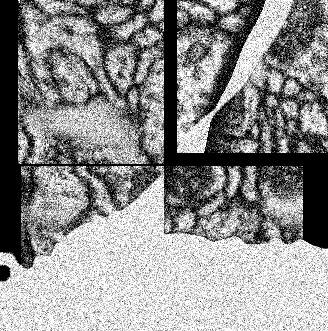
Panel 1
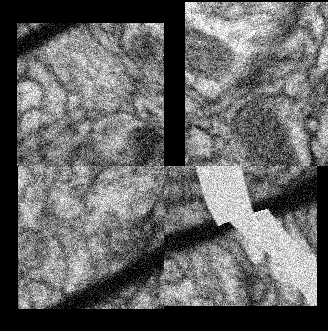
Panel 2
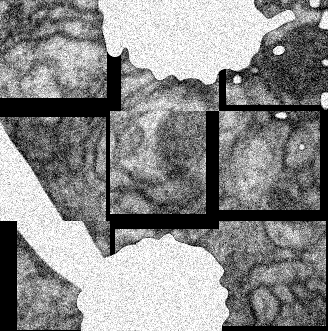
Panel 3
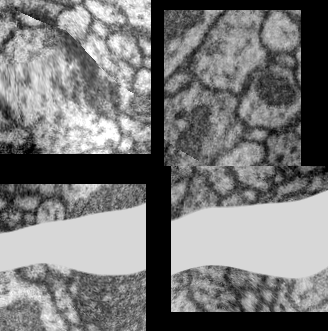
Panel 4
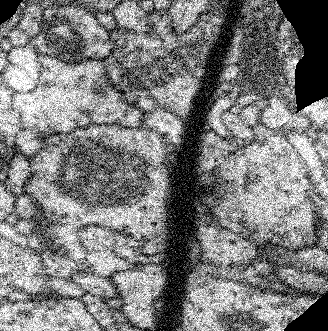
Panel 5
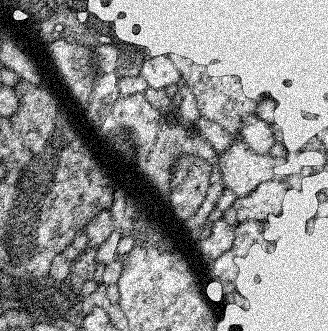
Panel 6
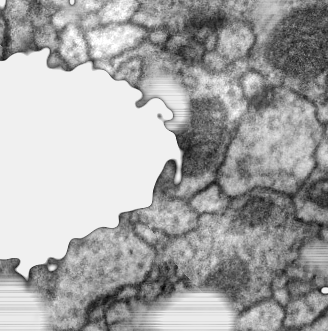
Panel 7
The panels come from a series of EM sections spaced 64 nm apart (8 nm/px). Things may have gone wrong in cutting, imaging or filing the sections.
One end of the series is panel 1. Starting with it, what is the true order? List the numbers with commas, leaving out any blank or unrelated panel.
1, 2, 3, 4, 5, 6, 7

